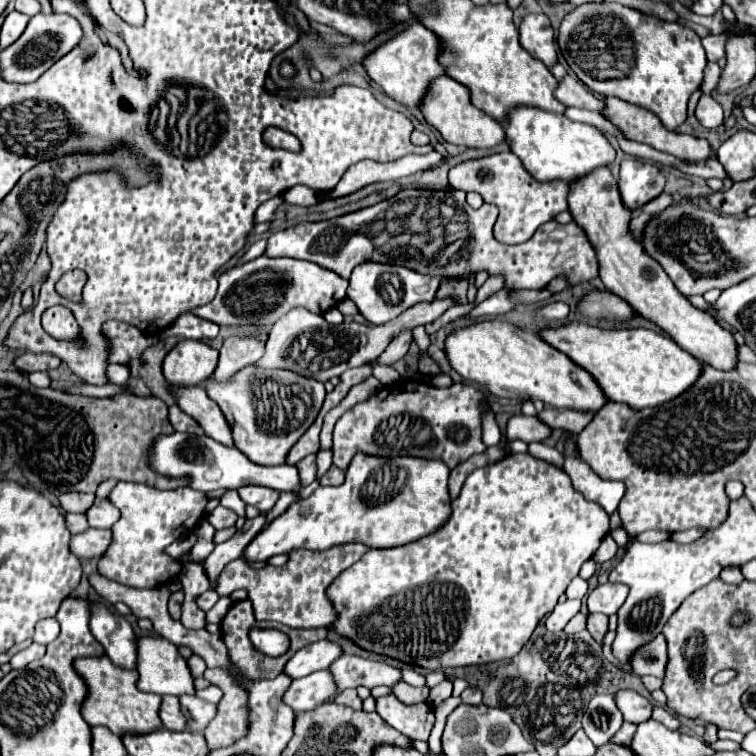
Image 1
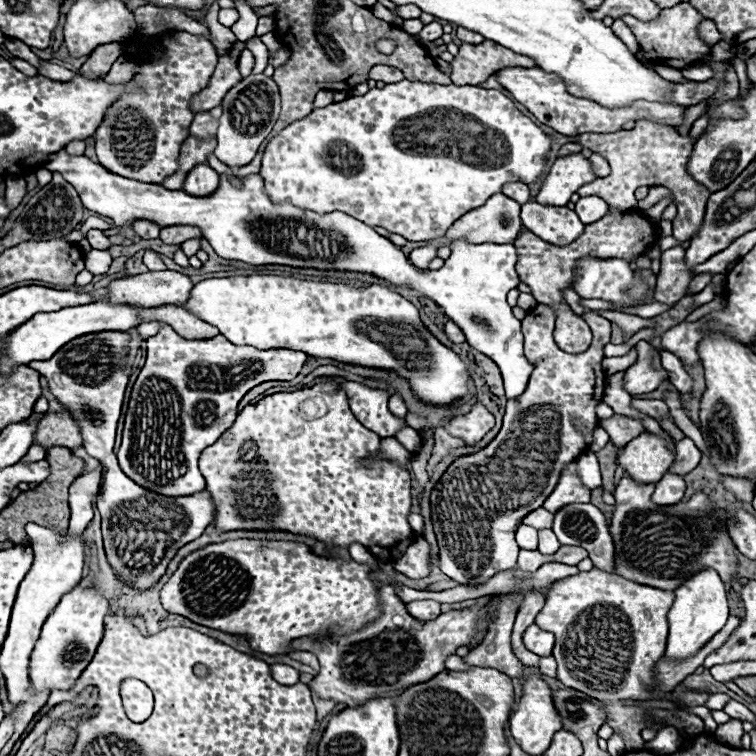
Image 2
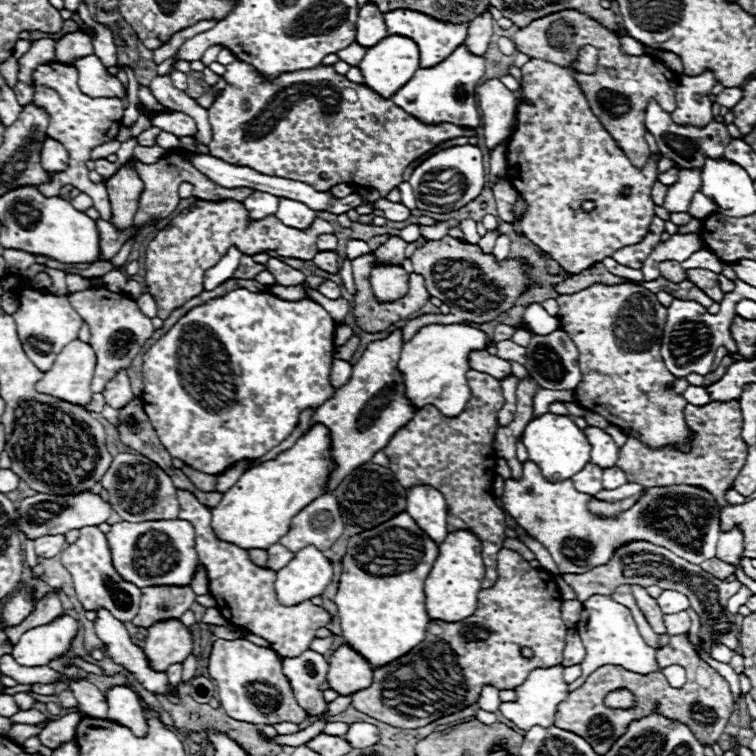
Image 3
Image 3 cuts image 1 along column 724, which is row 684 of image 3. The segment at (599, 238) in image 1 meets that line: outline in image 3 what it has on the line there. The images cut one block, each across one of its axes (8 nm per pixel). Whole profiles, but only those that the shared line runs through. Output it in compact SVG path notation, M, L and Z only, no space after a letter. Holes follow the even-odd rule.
M342 644L328 660L328 684L340 696L364 690L372 682L372 666L348 644Z

